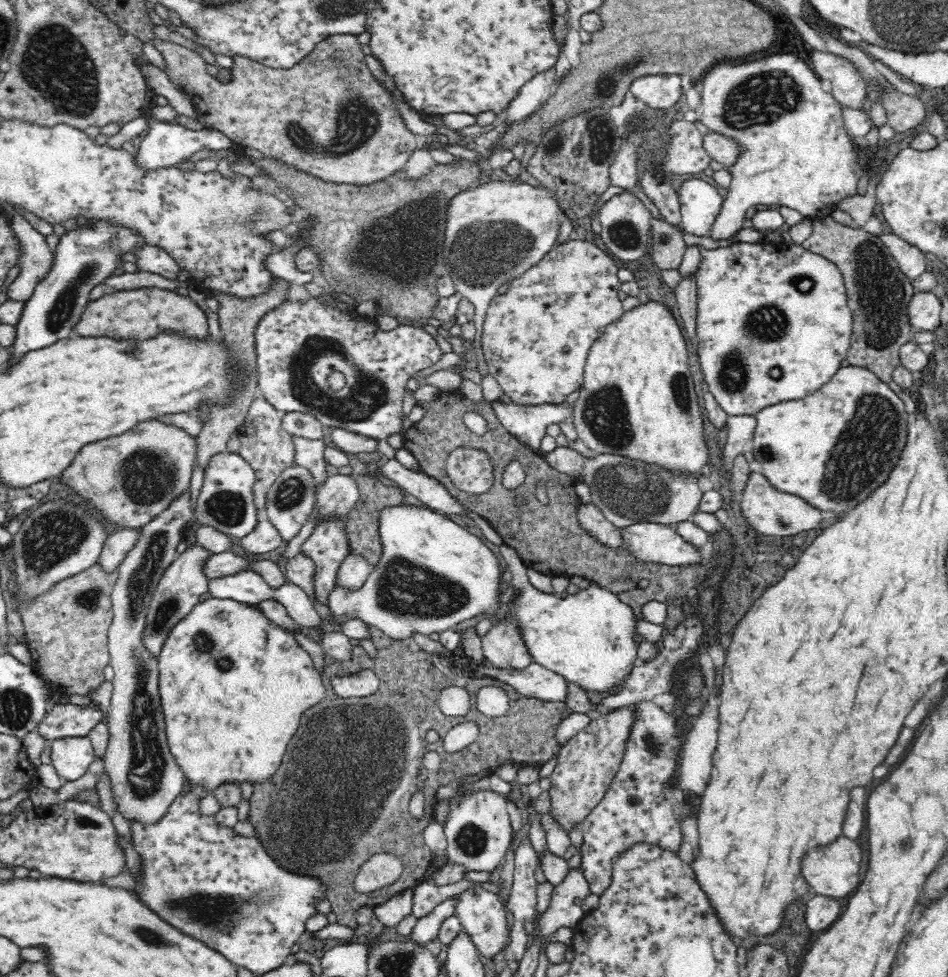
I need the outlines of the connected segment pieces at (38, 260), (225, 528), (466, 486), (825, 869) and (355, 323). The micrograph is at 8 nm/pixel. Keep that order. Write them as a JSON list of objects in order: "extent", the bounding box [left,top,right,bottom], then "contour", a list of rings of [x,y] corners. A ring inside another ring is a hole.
[{"extent":[3,210,56,304],"contour":[[[4,210],[3,215],[8,221],[7,225],[15,242],[15,265],[16,270],[18,270],[16,278],[14,278],[14,281],[8,286],[8,298],[25,304],[34,296],[36,288],[38,288],[44,278],[48,276],[48,272],[54,268],[56,253],[54,254],[54,250],[50,250],[50,244],[48,244],[46,237],[30,224],[28,218],[24,218],[23,215],[16,213],[16,211],[7,212]]]},{"extent":[194,452,258,538],"contour":[[[226,452],[212,458],[203,487],[198,496],[194,520],[208,524],[227,535],[239,538],[248,536],[258,525],[258,514],[253,498],[256,483],[255,471],[239,454]]]},{"extent":[445,448,494,495],"contour":[[[457,448],[445,460],[452,484],[468,495],[484,494],[494,482],[492,464],[485,452],[474,448]]]},{"extent":[799,834,860,900],"contour":[[[842,834],[832,842],[809,848],[799,856],[800,876],[806,886],[805,894],[808,897],[827,896],[834,900],[846,898],[860,886],[860,864],[860,846]]]},{"extent":[257,297,443,443],"contour":[[[314,297],[306,304],[280,304],[260,324],[257,331],[257,383],[264,398],[283,414],[301,412],[313,416],[322,425],[342,428],[364,439],[379,443],[392,434],[402,435],[406,431],[402,415],[402,399],[406,382],[415,373],[434,368],[443,357],[443,352],[435,338],[428,332],[409,327],[397,327],[383,332],[373,320],[365,322],[359,315],[342,316],[336,311],[324,309]],[[340,372],[344,376],[344,386],[334,390],[330,386],[330,376]]]}]

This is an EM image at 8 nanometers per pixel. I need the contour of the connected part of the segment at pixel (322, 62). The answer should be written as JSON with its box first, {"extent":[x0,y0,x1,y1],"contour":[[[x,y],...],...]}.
{"extent":[149,35,421,186],"contour":[[[162,35],[152,37],[149,43],[160,52],[160,56],[164,60],[162,72],[166,75],[168,82],[178,89],[178,93],[182,97],[186,97],[194,104],[197,120],[204,124],[205,131],[222,133],[228,140],[231,140],[234,148],[238,147],[241,150],[248,148],[248,150],[262,152],[265,158],[276,160],[278,163],[295,168],[304,174],[312,175],[331,183],[348,183],[359,186],[381,181],[390,175],[396,174],[399,168],[409,159],[409,156],[421,147],[421,139],[419,135],[415,135],[407,130],[388,92],[380,86],[380,83],[374,77],[370,76],[372,73],[370,73],[363,59],[365,54],[362,53],[362,45],[357,41],[356,37],[352,35],[331,36],[323,43],[320,43],[316,50],[310,56],[307,56],[306,59],[302,60],[298,66],[287,71],[274,70],[261,64],[252,63],[246,59],[234,59],[232,80],[228,83],[222,83],[216,77],[210,75],[207,70],[207,64],[201,62],[196,53],[176,43],[167,41]]]}

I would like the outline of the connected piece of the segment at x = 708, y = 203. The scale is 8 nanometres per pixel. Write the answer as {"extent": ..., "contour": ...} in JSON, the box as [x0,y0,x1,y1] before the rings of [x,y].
{"extent":[675,177,721,236],"contour":[[[693,177],[682,180],[675,193],[681,212],[680,224],[689,233],[704,236],[721,211],[720,192],[712,184]]]}

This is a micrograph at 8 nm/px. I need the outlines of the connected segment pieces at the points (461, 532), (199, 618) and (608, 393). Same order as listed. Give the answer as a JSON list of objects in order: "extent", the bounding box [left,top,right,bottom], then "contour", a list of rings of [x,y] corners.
[{"extent":[325,506,502,640],"contour":[[[416,506],[382,507],[380,535],[384,543],[384,554],[372,575],[361,587],[348,587],[336,581],[326,593],[325,604],[332,614],[348,616],[366,625],[379,628],[394,640],[412,636],[412,632],[428,635],[432,632],[444,634],[463,620],[490,622],[500,615],[502,603],[502,566],[498,556],[465,528],[434,512]]]},{"extent":[157,596,328,792],"contour":[[[213,596],[210,599],[203,600],[196,604],[186,616],[181,617],[168,630],[168,634],[166,634],[157,654],[157,659],[160,671],[158,676],[160,679],[160,696],[162,697],[162,708],[166,719],[168,743],[170,743],[172,753],[176,755],[178,763],[182,765],[185,777],[192,785],[204,782],[209,792],[216,788],[220,782],[232,782],[232,780],[238,782],[244,780],[250,782],[263,781],[266,780],[266,777],[272,776],[277,771],[284,753],[287,751],[292,734],[296,732],[300,714],[304,710],[308,710],[310,706],[314,707],[315,704],[318,704],[324,698],[328,687],[324,684],[312,656],[294,640],[294,637],[288,631],[282,629],[281,626],[274,625],[256,607],[227,598],[219,599]]]},{"extent":[572,303,712,481],"contour":[[[656,303],[640,305],[634,310],[626,311],[620,323],[612,324],[612,327],[608,328],[604,339],[592,347],[590,351],[584,374],[584,384],[582,384],[579,391],[580,396],[575,401],[574,414],[572,414],[573,424],[578,435],[578,443],[594,450],[598,455],[620,456],[624,459],[635,460],[642,467],[657,468],[668,476],[698,481],[698,478],[710,474],[712,462],[708,460],[712,458],[712,452],[710,452],[710,444],[708,444],[708,440],[704,436],[704,418],[702,418],[702,412],[700,412],[698,396],[694,391],[693,376],[688,365],[688,348],[686,348],[686,342],[681,334],[680,327],[676,325],[676,320],[668,313],[668,309],[664,305],[656,305]]]}]

